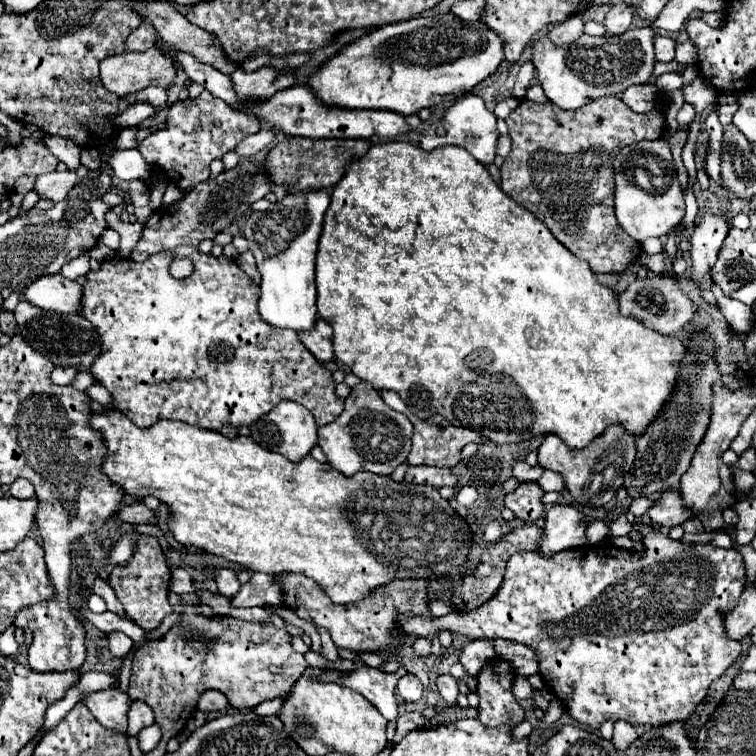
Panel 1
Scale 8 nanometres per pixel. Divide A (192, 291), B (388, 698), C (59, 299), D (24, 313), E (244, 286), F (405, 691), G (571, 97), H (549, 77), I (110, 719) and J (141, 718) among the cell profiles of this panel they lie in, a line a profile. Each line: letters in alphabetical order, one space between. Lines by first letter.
A E
B
C
D
F
G H
I
J

